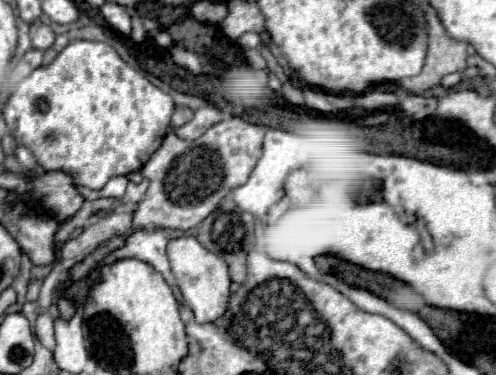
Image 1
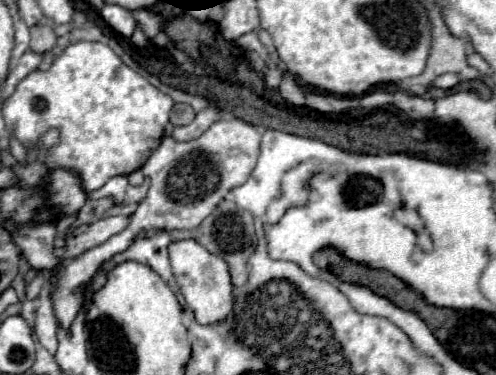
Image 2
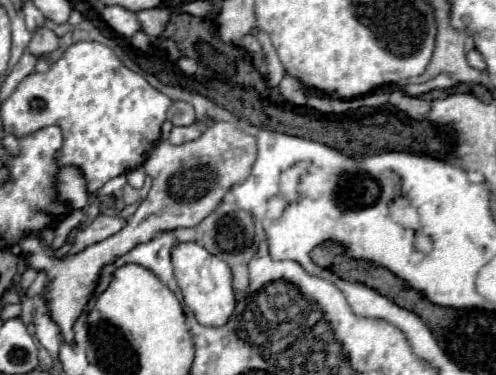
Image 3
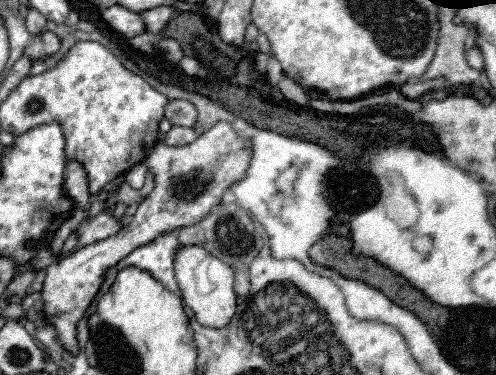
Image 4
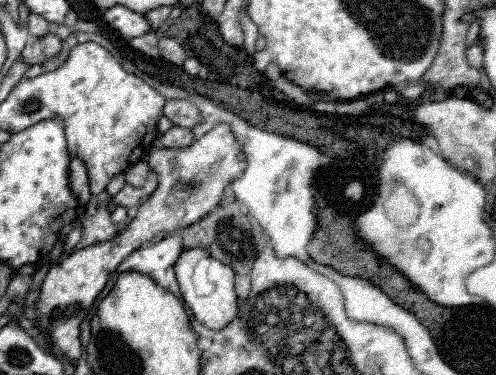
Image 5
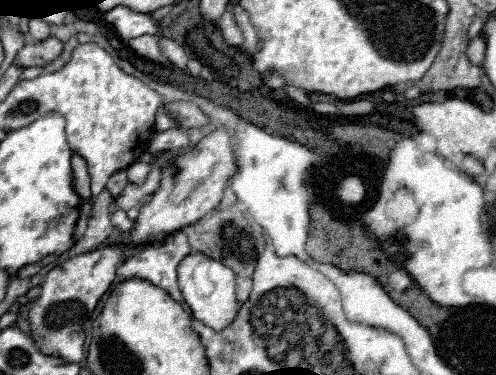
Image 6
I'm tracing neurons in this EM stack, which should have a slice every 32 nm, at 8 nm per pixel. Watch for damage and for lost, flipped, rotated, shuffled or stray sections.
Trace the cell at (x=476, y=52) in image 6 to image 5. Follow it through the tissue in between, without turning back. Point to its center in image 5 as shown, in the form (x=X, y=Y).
(x=475, y=55)

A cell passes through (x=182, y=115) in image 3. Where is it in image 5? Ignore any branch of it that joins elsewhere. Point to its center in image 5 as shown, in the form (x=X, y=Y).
(x=185, y=114)

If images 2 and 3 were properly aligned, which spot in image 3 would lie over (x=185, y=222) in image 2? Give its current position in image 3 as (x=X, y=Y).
(x=185, y=222)

